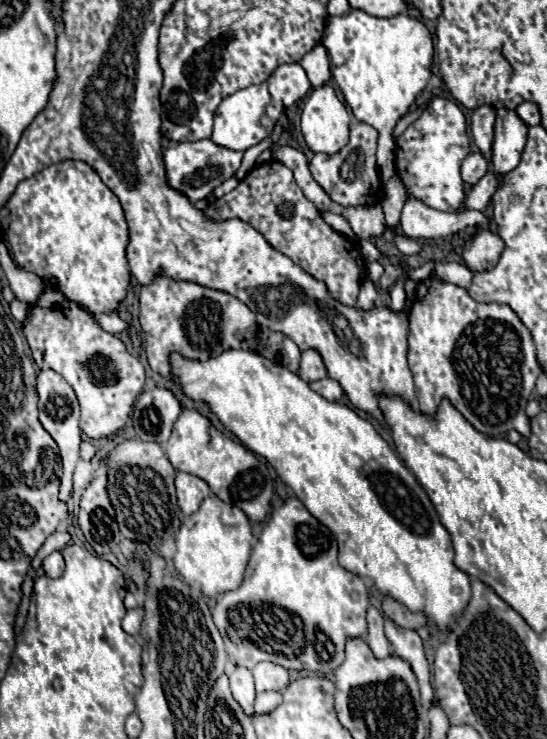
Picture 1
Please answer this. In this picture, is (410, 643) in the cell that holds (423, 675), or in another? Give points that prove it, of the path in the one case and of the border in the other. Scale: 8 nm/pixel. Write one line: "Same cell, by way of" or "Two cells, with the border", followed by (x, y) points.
Same cell, by way of (417, 658)

